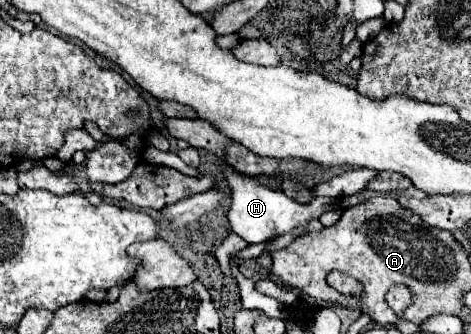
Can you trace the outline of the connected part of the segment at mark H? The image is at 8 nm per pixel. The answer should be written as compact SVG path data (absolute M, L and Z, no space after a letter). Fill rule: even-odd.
M221 167L221 173L231 189L231 207L227 211L231 229L243 237L247 243L263 243L275 235L283 235L289 233L291 229L295 229L301 223L307 223L311 219L317 219L321 213L331 211L331 209L344 209L345 205L342 199L329 197L317 197L313 199L309 205L299 205L295 203L291 197L287 197L283 191L279 189L271 189L267 185L263 185L259 179L255 177L247 177L243 173L237 173L233 167Z

